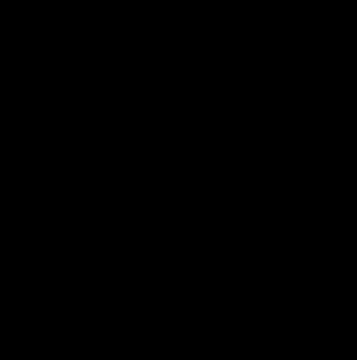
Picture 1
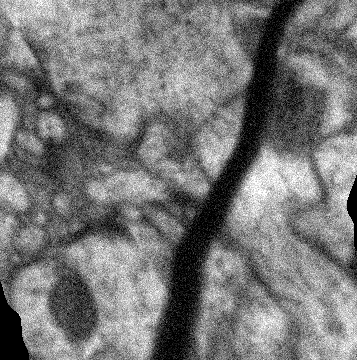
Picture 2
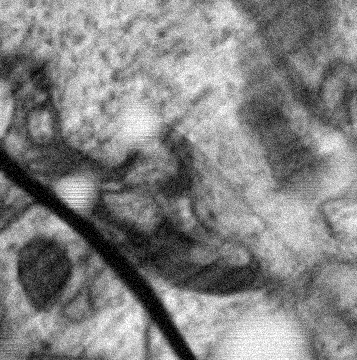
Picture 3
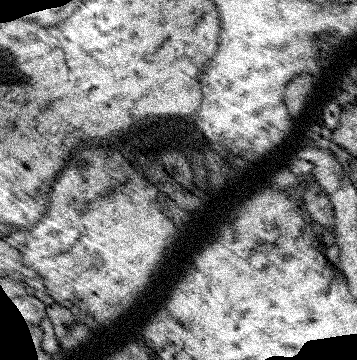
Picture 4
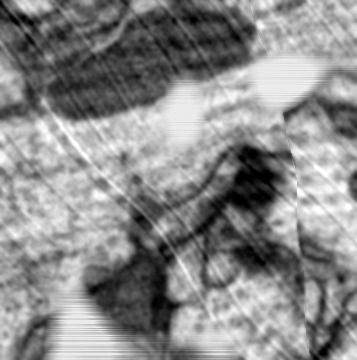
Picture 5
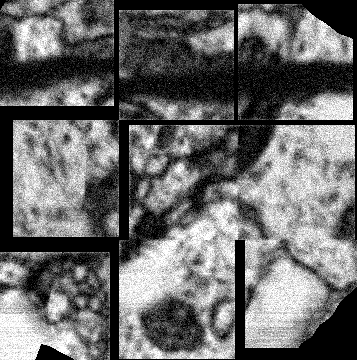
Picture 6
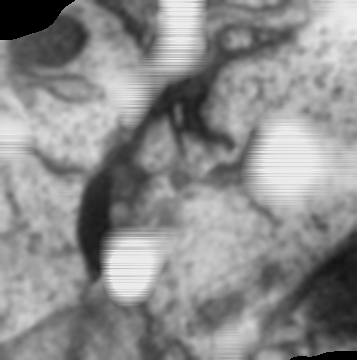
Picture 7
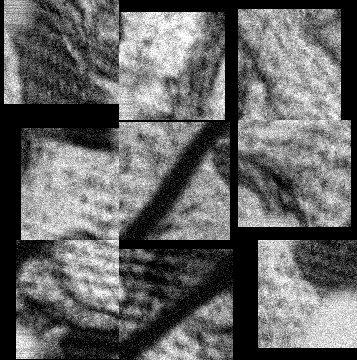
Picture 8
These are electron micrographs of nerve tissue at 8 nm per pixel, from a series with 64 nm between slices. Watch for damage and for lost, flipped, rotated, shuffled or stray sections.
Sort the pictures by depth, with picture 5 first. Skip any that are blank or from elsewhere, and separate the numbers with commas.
5, 8, 2, 6, 3, 7, 4

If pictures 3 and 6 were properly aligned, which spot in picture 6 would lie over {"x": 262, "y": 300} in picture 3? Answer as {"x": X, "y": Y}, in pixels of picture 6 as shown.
{"x": 294, "y": 104}

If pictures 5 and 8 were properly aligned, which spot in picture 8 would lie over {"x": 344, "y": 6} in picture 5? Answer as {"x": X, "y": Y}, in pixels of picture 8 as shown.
{"x": 329, "y": 84}

